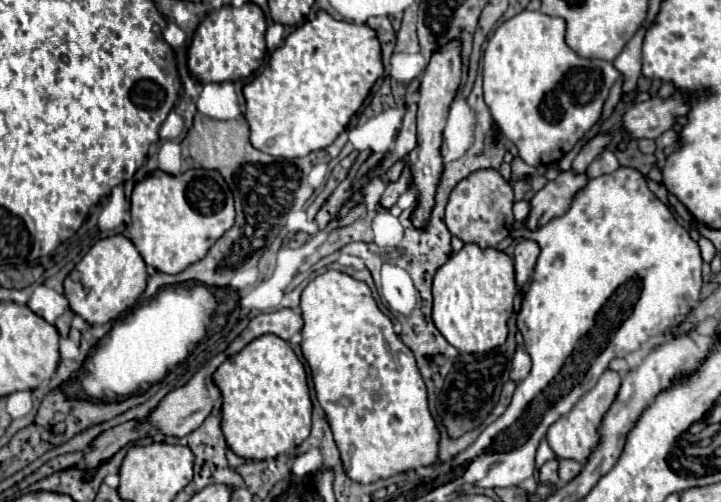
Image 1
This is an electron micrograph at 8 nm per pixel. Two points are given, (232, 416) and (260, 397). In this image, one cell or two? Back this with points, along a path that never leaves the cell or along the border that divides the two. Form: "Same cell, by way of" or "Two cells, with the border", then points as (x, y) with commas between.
Same cell, by way of (243, 419)

